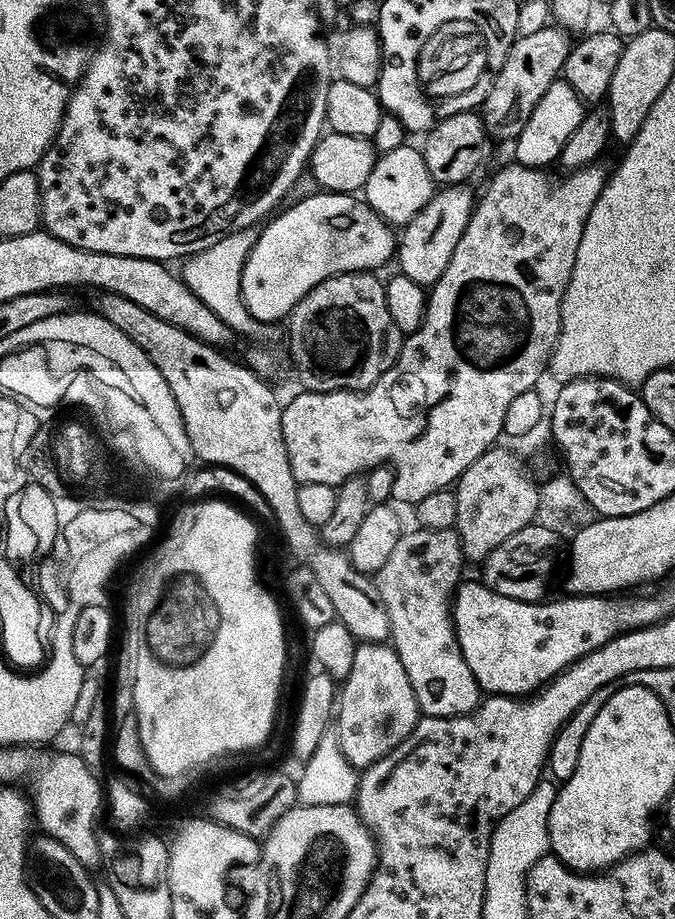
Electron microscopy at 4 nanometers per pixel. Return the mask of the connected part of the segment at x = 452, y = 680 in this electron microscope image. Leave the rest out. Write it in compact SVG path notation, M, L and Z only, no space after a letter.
M455 529L414 530L405 531L399 537L393 552L386 558L385 565L374 576L378 590L381 591L382 602L385 603L386 613L389 615L390 644L405 668L405 678L409 680L419 704L419 711L424 716L466 716L476 711L482 689L470 666L466 666L460 651L453 625L453 609L450 607L450 601L462 580L460 567L466 564L463 549Z

